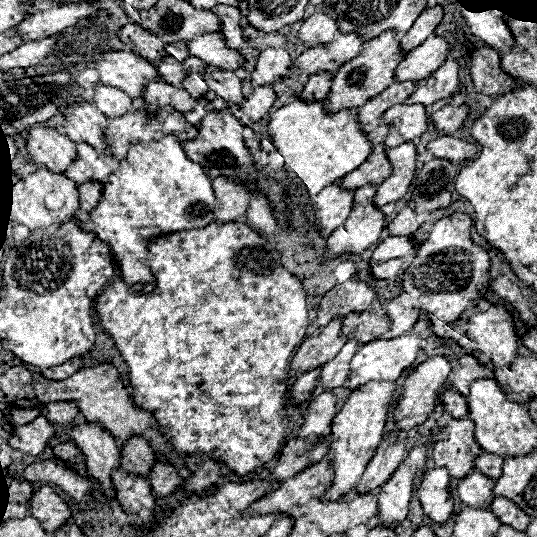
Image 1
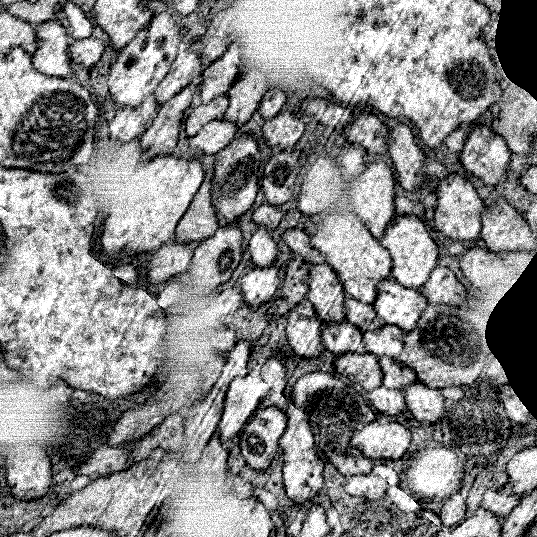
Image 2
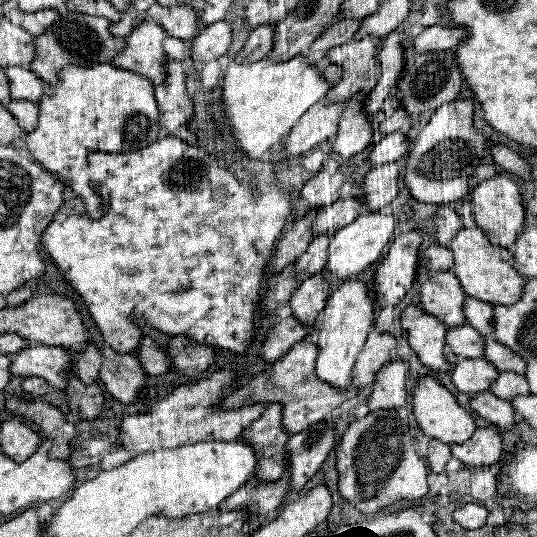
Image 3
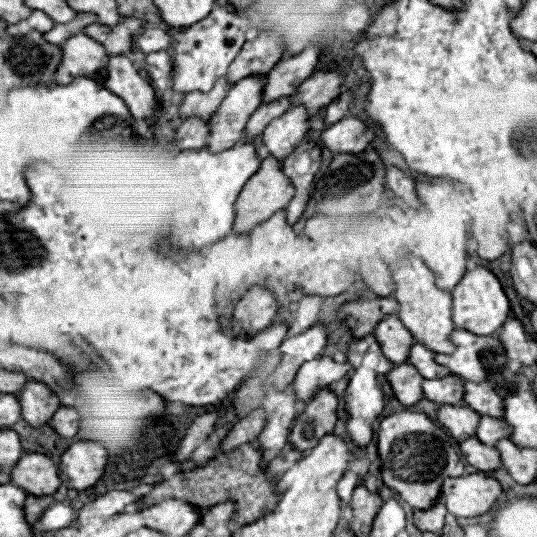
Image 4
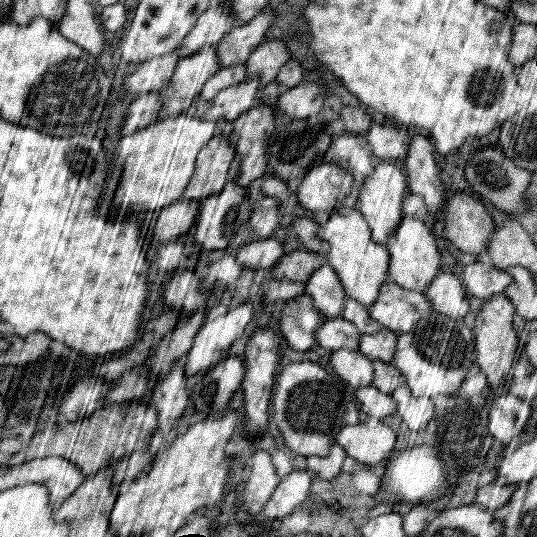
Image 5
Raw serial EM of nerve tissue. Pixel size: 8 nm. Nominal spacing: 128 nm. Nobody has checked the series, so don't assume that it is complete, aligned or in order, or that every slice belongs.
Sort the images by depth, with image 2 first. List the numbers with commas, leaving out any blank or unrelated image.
2, 5, 4, 3, 1

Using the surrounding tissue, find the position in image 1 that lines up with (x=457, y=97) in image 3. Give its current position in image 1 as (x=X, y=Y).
(x=451, y=214)

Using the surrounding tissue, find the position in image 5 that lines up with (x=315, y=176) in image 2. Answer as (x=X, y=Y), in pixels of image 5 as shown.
(x=314, y=165)

